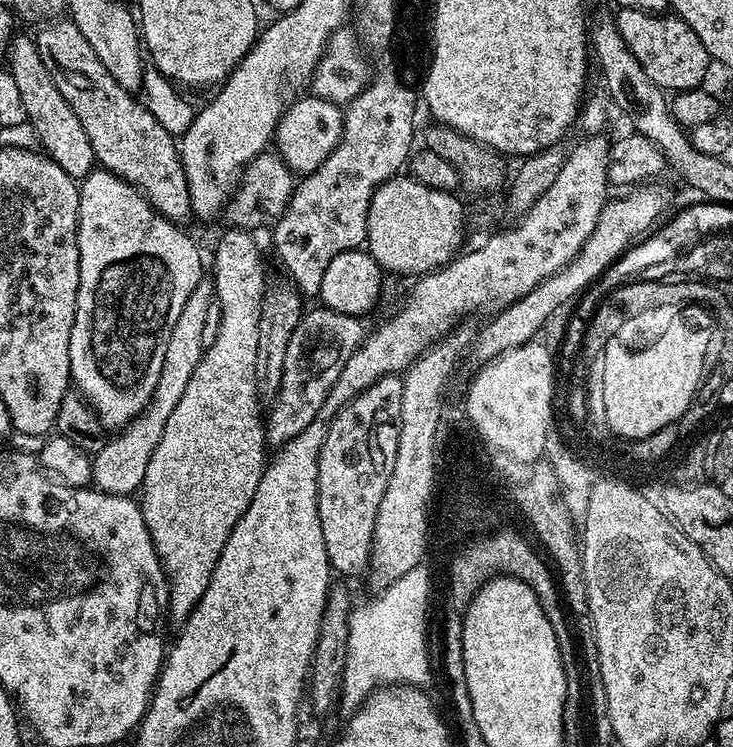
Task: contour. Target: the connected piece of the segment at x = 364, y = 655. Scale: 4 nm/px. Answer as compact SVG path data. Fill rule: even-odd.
M423 565L409 570L387 589L381 591L372 602L360 603L353 609L348 621L350 638L347 639L346 670L338 696L338 712L347 720L377 688L386 686L409 686L424 688L432 678L430 654L426 632L428 624L428 600L430 598L430 574Z

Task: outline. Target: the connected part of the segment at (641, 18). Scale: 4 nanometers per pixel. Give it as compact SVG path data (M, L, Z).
M622 8L615 13L618 34L622 34L622 42L638 58L638 66L646 70L646 78L669 93L688 92L692 88L701 87L708 76L710 57L706 46L690 30L690 26L675 14L657 14L643 12L633 8Z

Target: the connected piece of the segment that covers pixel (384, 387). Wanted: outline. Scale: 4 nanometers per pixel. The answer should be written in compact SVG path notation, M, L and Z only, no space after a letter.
M388 375L356 395L338 412L322 445L321 457L318 458L318 518L322 522L322 538L326 542L329 565L339 575L341 572L344 576L356 576L369 567L375 519L378 518L379 504L386 494L398 454L403 386L403 379L399 375Z

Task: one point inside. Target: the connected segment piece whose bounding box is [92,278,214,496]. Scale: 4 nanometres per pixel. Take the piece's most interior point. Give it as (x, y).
(119, 468)

